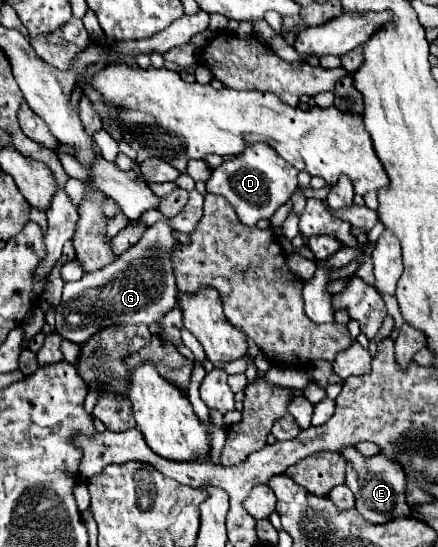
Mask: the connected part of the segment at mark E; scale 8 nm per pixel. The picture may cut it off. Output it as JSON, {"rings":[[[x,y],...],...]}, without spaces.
{"rings":[[[342,447],[340,455],[346,459],[346,481],[344,485],[356,497],[358,513],[372,523],[388,523],[398,517],[408,517],[410,507],[406,503],[406,473],[400,463],[378,453],[374,457],[364,457],[356,447]]]}

